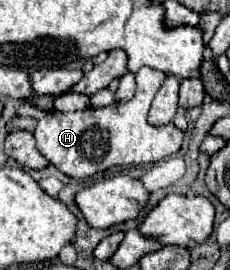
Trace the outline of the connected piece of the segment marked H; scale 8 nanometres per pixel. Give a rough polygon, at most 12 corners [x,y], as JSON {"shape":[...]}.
{"shape":[[143,66],[129,102],[45,114],[37,150],[71,178],[179,152],[147,122],[165,74]]}

